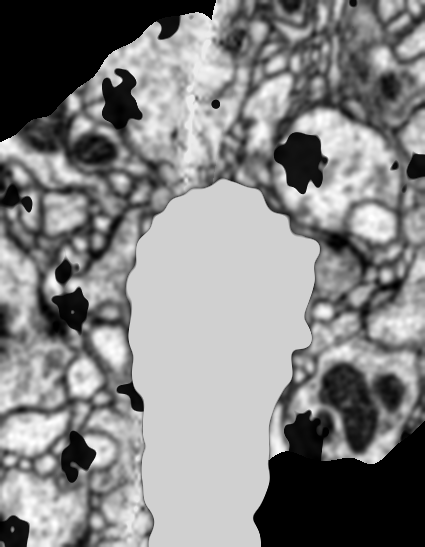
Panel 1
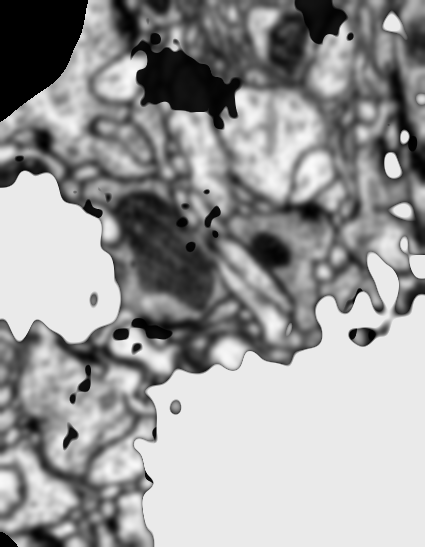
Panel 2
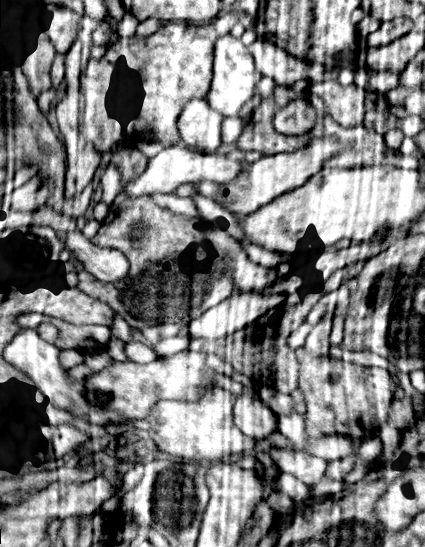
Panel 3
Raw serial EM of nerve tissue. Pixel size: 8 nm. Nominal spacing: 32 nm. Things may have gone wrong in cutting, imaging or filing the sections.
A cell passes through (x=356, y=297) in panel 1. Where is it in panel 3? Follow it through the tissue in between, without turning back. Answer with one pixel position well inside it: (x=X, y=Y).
(x=316, y=342)

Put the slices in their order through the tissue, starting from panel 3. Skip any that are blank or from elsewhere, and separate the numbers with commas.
3, 2, 1

